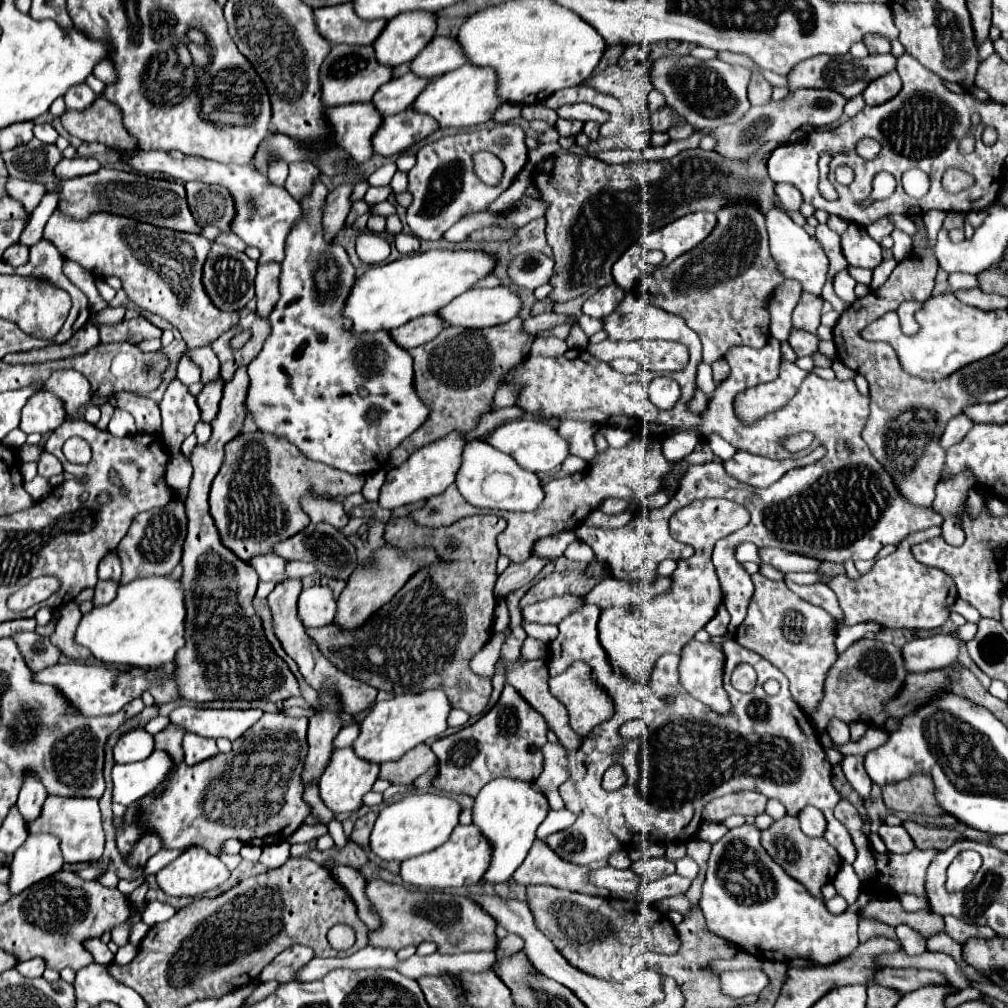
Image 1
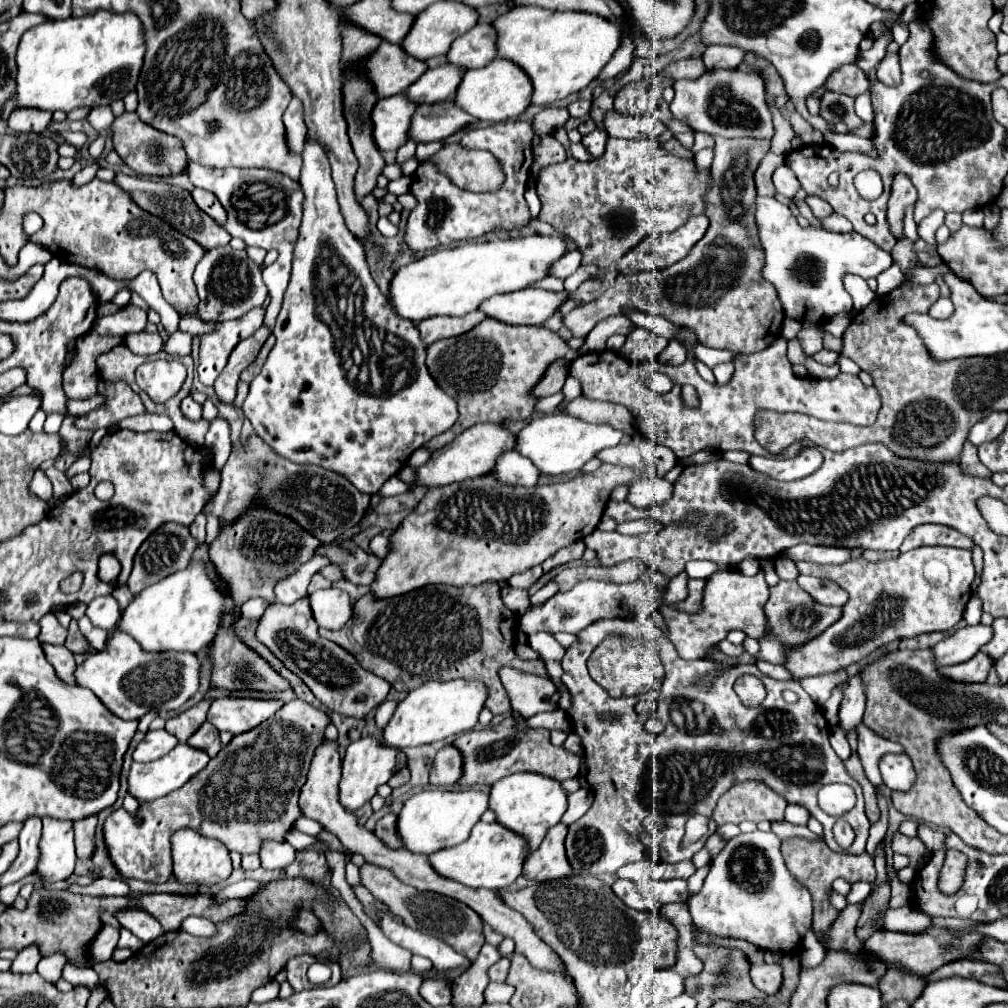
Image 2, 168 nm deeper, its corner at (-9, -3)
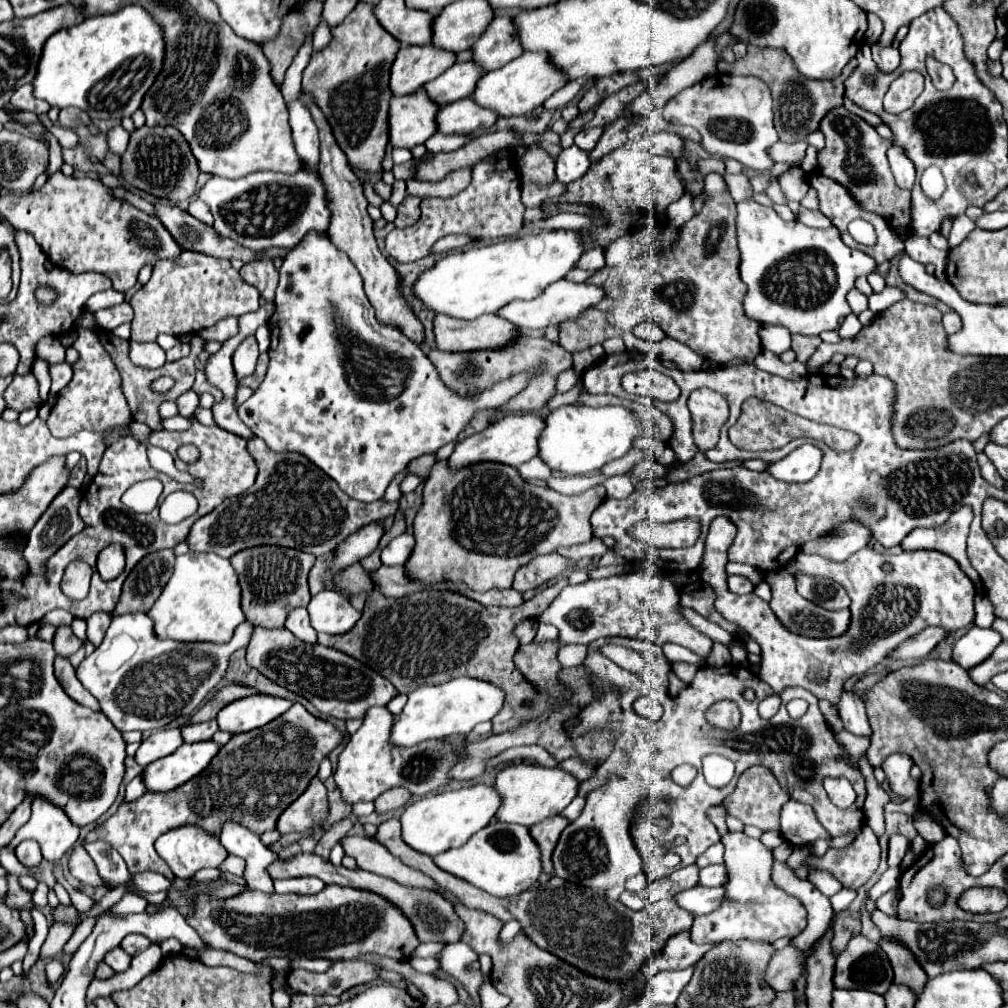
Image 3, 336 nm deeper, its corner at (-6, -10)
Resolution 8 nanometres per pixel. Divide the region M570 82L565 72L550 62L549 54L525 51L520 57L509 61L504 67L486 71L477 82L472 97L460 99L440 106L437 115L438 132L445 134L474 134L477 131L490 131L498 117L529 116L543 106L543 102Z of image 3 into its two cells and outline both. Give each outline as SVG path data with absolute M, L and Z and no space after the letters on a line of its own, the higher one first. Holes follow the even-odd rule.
M525 51L520 57L509 61L504 67L493 71L486 71L483 78L477 82L472 99L480 107L495 111L500 117L529 116L536 109L543 106L543 102L570 82L565 72L550 62L549 54Z
M472 97L440 106L437 115L438 132L445 134L474 134L490 131L498 121L497 112L478 106Z

